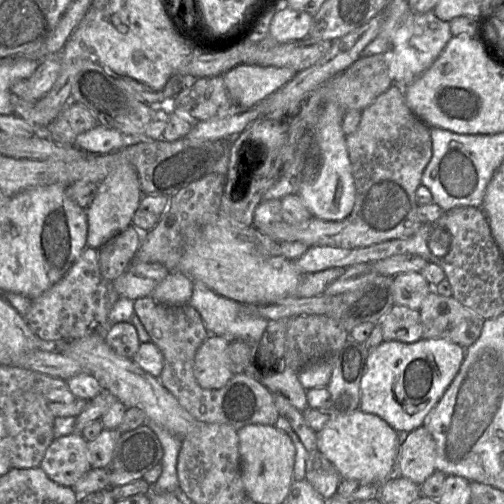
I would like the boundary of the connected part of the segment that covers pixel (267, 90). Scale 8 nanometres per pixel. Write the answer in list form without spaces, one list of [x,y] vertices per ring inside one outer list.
[[[240,64],[222,76],[234,104],[252,108],[283,87],[297,74],[289,67]]]

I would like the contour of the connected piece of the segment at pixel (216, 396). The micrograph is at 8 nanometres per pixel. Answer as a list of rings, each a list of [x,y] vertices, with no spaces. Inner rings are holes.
[[[141,297],[134,301],[134,311],[151,341],[163,355],[164,364],[159,381],[195,420],[227,424],[237,430],[254,424],[275,425],[280,415],[274,403],[273,393],[247,374],[234,374],[220,389],[204,389],[197,383],[194,376],[195,355],[209,336],[197,310],[188,303],[170,306],[156,302],[151,297]]]

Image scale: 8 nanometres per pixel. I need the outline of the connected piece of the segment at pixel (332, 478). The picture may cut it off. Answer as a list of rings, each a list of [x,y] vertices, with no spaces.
[[[318,449],[308,454],[305,479],[326,501],[336,494],[343,481],[338,470]]]

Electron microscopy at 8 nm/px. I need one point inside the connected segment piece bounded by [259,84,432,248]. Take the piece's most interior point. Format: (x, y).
(388, 152)

